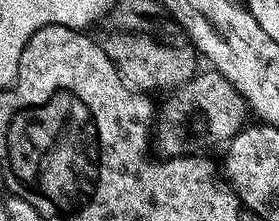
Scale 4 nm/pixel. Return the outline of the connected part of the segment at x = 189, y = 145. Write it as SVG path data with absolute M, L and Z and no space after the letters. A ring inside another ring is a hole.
M211 69L201 70L188 83L167 96L154 115L154 151L165 159L203 152L215 143L227 144L246 126L250 108L246 100L222 77Z

